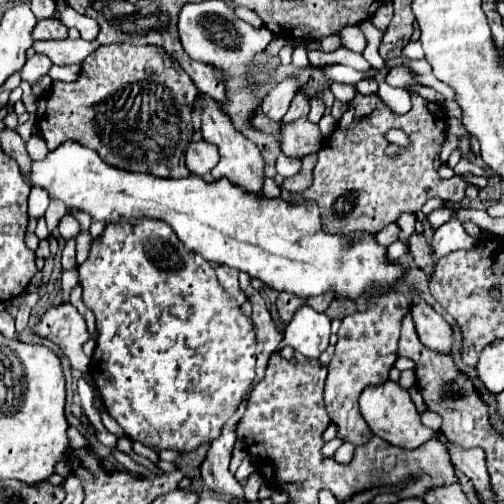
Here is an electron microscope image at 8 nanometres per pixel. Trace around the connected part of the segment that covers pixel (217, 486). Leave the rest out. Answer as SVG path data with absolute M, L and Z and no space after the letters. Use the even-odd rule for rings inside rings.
M250 390L246 392L238 412L222 426L220 436L210 442L206 458L200 464L200 476L202 476L204 484L208 486L208 490L212 490L214 494L230 494L230 498L238 498L238 500L244 500L244 492L242 492L242 486L238 484L238 480L234 478L234 474L230 474L228 464L230 464L232 448L238 438L236 428L244 416L248 394L250 394Z

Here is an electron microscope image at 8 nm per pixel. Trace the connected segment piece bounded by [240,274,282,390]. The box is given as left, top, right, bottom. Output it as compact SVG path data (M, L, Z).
M240 274L240 286L246 292L248 300L252 302L252 324L256 330L256 378L250 386L250 390L252 390L254 384L258 384L264 378L266 364L268 364L272 352L276 350L276 346L282 342L282 334L276 330L276 326L270 318L270 312L266 310L264 298L250 286L248 274Z

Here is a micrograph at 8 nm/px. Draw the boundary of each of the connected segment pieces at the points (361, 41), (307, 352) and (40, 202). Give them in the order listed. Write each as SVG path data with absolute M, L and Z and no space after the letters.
M344 26L342 32L340 32L340 36L342 36L342 46L344 48L360 52L360 54L364 52L366 38L364 38L364 34L362 34L362 30L358 26Z
M300 308L284 334L284 342L310 360L318 358L328 348L328 338L330 318L310 308Z
M32 186L30 190L30 202L28 202L28 214L34 218L42 218L46 208L48 208L48 190L44 190L42 186Z

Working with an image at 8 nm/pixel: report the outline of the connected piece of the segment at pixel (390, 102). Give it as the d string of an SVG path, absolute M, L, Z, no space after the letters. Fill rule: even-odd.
M380 72L376 76L376 80L380 82L380 88L378 88L378 96L382 98L382 102L386 102L386 106L396 112L396 114L406 114L412 104L410 104L410 92L406 88L394 88L394 86L388 86L386 80L384 80L384 72Z

